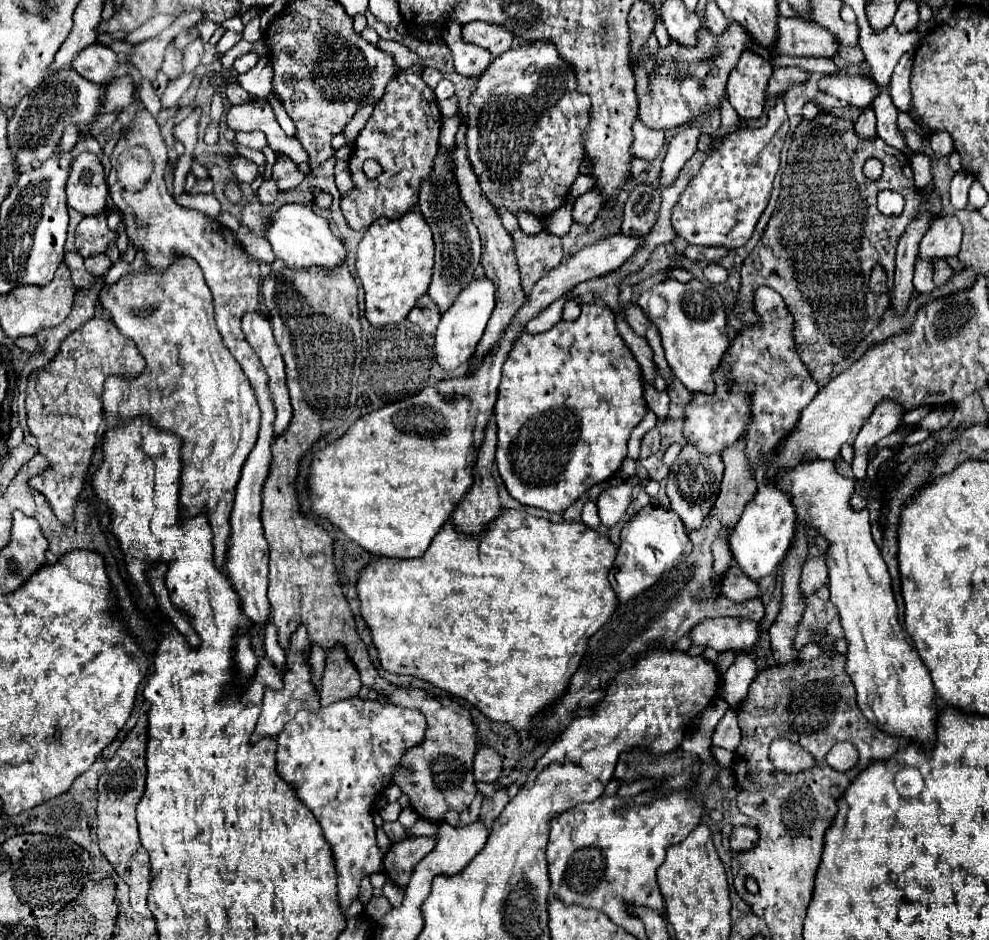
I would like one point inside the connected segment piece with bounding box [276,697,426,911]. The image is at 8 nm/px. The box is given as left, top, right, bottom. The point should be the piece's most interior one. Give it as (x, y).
(338, 759)

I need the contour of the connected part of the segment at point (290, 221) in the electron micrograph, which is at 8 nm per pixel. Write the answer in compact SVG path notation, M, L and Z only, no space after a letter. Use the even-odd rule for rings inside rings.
M284 203L282 207L278 207L276 213L268 217L264 235L270 241L274 255L282 259L286 267L310 267L310 265L334 267L346 257L346 249L342 241L330 231L328 221L302 203Z

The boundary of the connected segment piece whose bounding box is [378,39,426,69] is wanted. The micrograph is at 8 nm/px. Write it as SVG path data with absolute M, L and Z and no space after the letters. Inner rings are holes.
M380 39L378 47L382 51L386 51L388 55L394 55L394 63L398 63L398 67L402 67L402 69L408 69L408 67L412 67L416 63L420 63L422 67L426 67L426 63L422 63L422 59L414 51L410 51L406 45L402 45L402 43Z

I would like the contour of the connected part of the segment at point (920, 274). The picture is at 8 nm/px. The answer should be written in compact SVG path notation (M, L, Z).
M916 259L914 265L914 287L920 293L930 293L934 289L934 263L930 263L930 259Z

